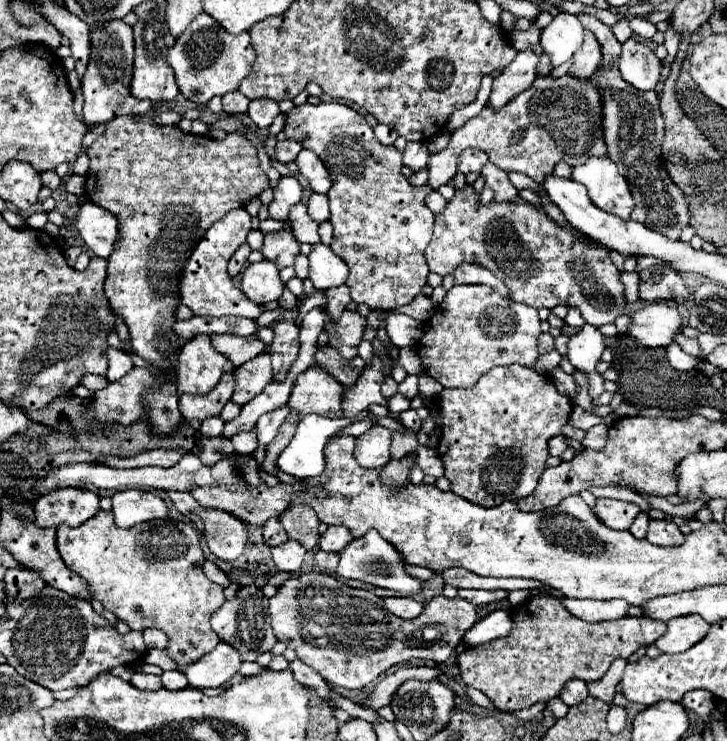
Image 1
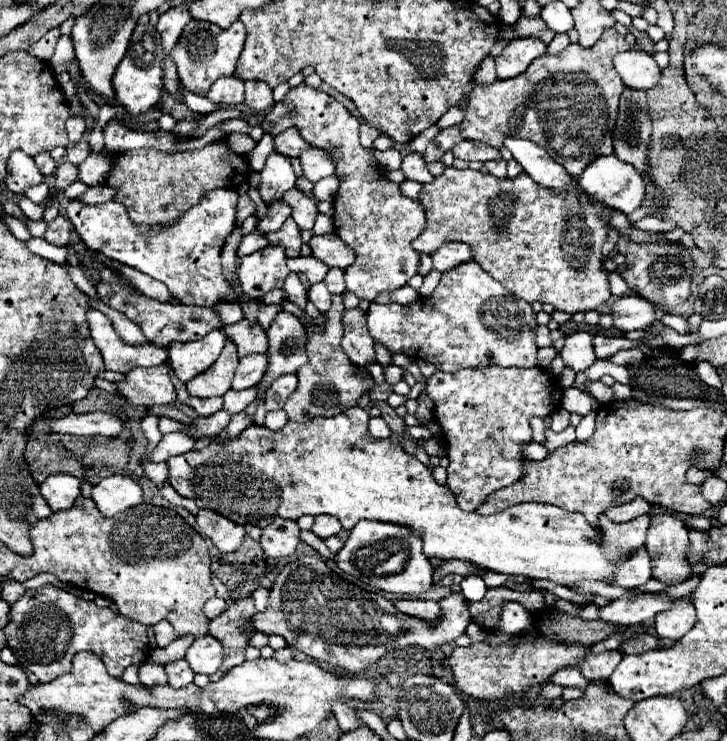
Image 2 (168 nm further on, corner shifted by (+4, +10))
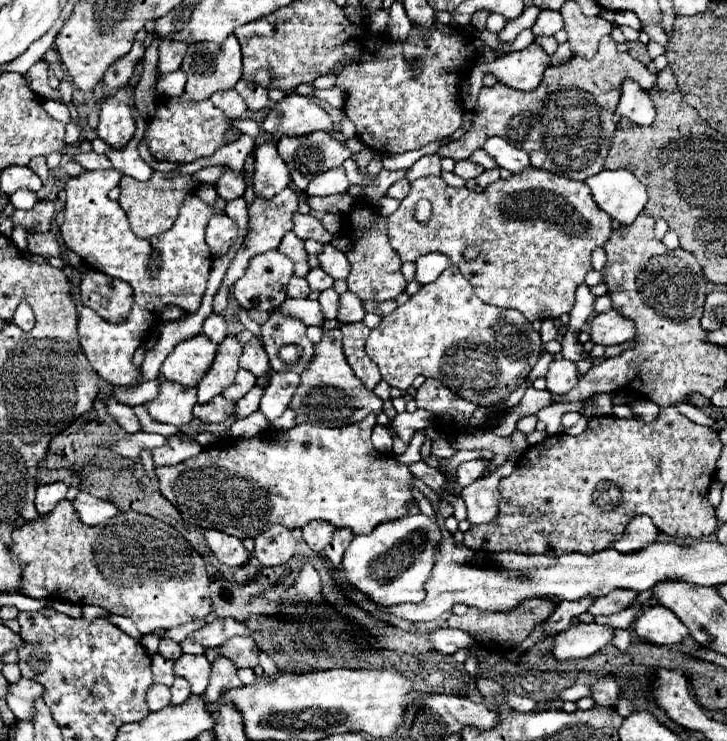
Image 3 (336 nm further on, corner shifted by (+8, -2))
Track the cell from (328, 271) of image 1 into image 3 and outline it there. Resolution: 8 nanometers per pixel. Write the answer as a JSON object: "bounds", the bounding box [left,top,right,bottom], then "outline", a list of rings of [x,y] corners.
{"bounds":[319,244,351,278],"outline":[[[327,244],[325,250],[319,254],[319,262],[321,262],[321,268],[333,278],[347,278],[349,276],[351,264],[349,264],[347,256],[343,252],[339,252],[337,248],[333,248],[331,244]]]}

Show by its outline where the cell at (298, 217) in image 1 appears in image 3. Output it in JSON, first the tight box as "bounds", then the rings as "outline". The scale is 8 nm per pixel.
{"bounds":[293,214,331,244],"outline":[[[295,214],[293,216],[293,232],[301,238],[301,240],[317,240],[323,244],[331,242],[331,234],[323,228],[321,220],[317,220],[313,214]]]}

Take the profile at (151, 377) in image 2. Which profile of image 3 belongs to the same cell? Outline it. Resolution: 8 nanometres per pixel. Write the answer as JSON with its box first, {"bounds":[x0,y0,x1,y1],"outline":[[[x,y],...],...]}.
{"bounds":[145,380,197,426],"outline":[[[163,380],[159,388],[159,396],[145,404],[149,408],[151,418],[157,422],[185,426],[193,420],[193,406],[197,404],[197,390],[195,388],[181,388],[177,382]]]}

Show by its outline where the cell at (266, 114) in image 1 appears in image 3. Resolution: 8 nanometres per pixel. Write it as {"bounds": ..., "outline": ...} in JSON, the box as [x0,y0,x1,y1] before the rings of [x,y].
{"bounds":[235,80,269,112],"outline":[[[239,80],[235,84],[235,90],[245,98],[249,110],[257,112],[257,110],[263,110],[269,106],[269,98],[267,98],[267,90],[255,82],[249,82],[249,80]]]}

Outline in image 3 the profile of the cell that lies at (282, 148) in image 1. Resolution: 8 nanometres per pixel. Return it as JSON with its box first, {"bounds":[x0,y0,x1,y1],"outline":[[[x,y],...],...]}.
{"bounds":[277,132,351,190],"outline":[[[311,132],[309,136],[299,138],[285,136],[277,142],[277,150],[299,190],[305,190],[309,180],[313,180],[319,172],[337,168],[351,158],[347,144],[333,138],[331,132]]]}

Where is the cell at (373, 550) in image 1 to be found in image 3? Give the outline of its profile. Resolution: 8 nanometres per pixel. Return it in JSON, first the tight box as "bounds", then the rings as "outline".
{"bounds":[343,514,441,606],"outline":[[[415,514],[401,520],[389,520],[389,524],[379,524],[371,534],[355,536],[343,556],[347,580],[379,606],[421,602],[425,598],[423,584],[433,568],[433,546],[429,542],[415,546],[411,542],[413,534],[421,534],[425,540],[441,538],[441,528],[435,518]]]}

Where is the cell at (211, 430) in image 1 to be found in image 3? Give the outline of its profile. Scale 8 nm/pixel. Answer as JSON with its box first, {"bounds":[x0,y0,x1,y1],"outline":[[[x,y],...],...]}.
{"bounds":[193,396,235,424],"outline":[[[217,396],[209,404],[197,404],[193,408],[193,414],[195,414],[195,418],[199,418],[207,424],[211,424],[211,422],[221,424],[233,416],[233,408],[235,408],[235,400],[225,400],[223,396]]]}

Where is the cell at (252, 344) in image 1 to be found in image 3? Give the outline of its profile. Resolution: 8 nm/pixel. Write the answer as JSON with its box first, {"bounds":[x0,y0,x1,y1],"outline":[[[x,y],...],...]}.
{"bounds":[237,330,271,378],"outline":[[[243,330],[237,338],[243,344],[243,356],[239,360],[239,366],[253,372],[257,378],[269,376],[271,366],[269,366],[269,358],[267,358],[267,352],[265,352],[261,340],[255,334],[247,332],[247,330]]]}

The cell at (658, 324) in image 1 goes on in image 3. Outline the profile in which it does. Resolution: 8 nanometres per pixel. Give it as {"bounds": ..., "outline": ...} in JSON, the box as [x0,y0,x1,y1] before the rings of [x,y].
{"bounds":[591,310,635,344],"outline":[[[617,310],[597,314],[591,320],[591,340],[593,344],[623,344],[635,336],[635,324],[629,318],[623,318]]]}

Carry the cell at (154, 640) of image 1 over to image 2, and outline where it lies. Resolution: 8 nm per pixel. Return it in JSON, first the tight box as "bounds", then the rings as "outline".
{"bounds":[153,622,175,648],"outline":[[[159,622],[153,626],[153,632],[155,632],[155,640],[157,640],[157,646],[159,648],[165,648],[169,646],[173,640],[175,640],[175,634],[173,634],[173,626],[169,622]]]}

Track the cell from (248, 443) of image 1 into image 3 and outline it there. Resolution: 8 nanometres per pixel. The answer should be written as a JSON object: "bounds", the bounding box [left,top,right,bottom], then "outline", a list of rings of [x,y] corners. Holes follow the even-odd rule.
{"bounds":[261,310,313,372],"outline":[[[273,310],[269,320],[261,326],[261,340],[263,346],[269,354],[271,360],[271,368],[275,372],[283,372],[283,370],[295,370],[295,372],[303,372],[305,366],[309,366],[309,360],[313,358],[313,342],[307,338],[305,334],[305,324],[289,314],[283,314],[279,310]],[[287,344],[295,344],[301,350],[301,360],[297,362],[297,366],[287,366],[281,358],[279,358],[279,350]]]}

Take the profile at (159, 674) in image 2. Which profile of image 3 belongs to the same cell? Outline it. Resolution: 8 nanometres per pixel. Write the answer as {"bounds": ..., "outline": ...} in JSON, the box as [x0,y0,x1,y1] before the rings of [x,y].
{"bounds":[147,684,171,710],"outline":[[[153,684],[149,688],[149,694],[147,694],[147,702],[149,702],[149,708],[151,710],[161,710],[165,708],[167,704],[171,704],[171,692],[167,686],[161,686],[161,684]]]}

